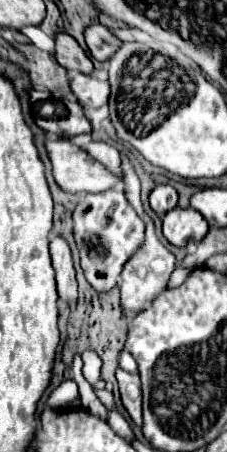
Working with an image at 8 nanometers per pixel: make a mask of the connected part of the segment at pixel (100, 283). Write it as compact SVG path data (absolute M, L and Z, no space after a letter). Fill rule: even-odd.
M107 189L97 195L87 193L73 211L73 233L85 277L97 291L113 289L119 283L123 265L145 243L145 223L119 189Z

